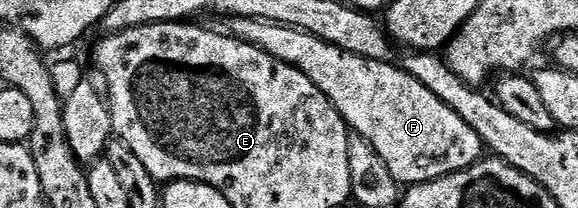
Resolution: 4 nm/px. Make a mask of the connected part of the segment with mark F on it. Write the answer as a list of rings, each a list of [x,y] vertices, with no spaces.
[[[228,18],[226,24],[227,33],[233,38],[260,46],[270,56],[298,67],[336,105],[349,127],[370,143],[396,181],[405,187],[419,186],[422,182],[435,182],[437,178],[445,178],[448,174],[465,170],[467,166],[473,166],[475,162],[480,161],[482,143],[478,132],[474,132],[474,128],[470,128],[470,124],[466,124],[466,120],[462,120],[458,112],[442,104],[442,100],[438,100],[438,96],[434,96],[430,88],[426,88],[399,65],[392,66],[391,61],[375,62],[351,54],[322,41],[318,36],[308,34],[304,30],[295,30],[292,26],[278,26],[260,22],[256,18]]]

